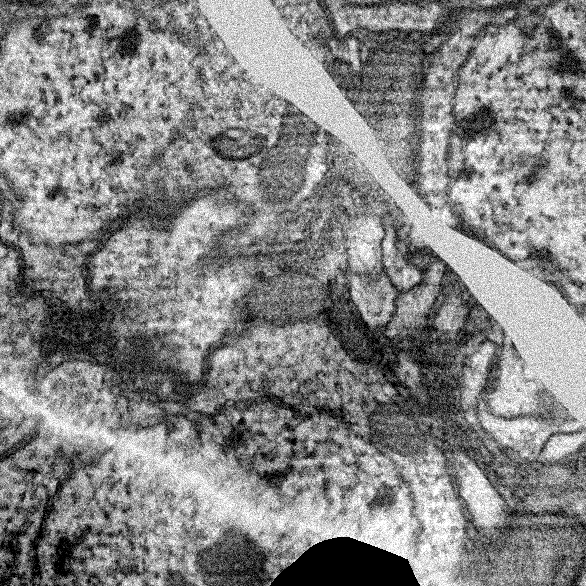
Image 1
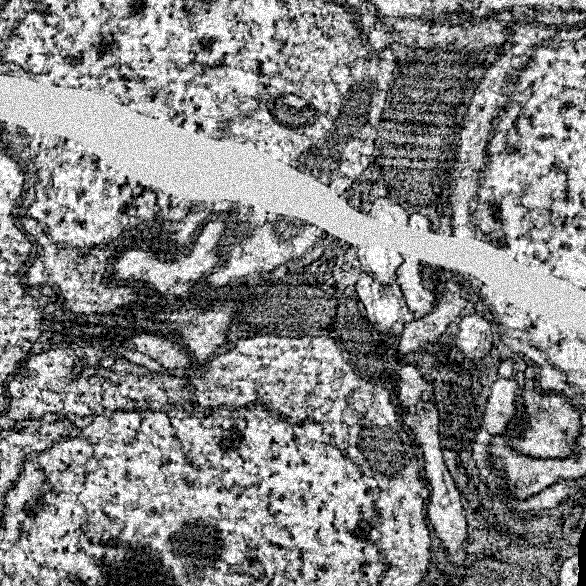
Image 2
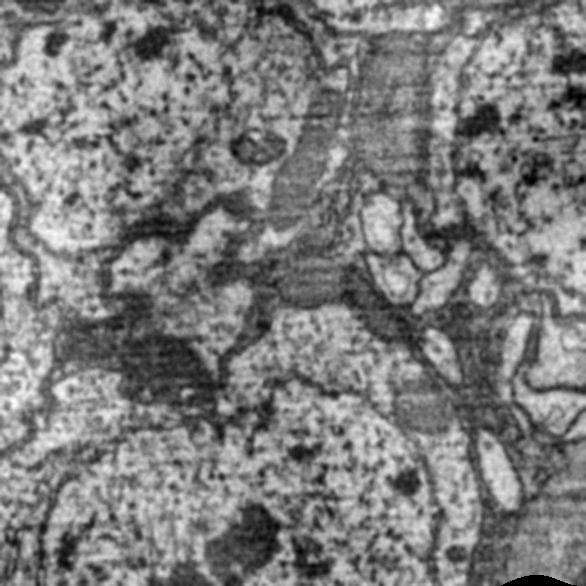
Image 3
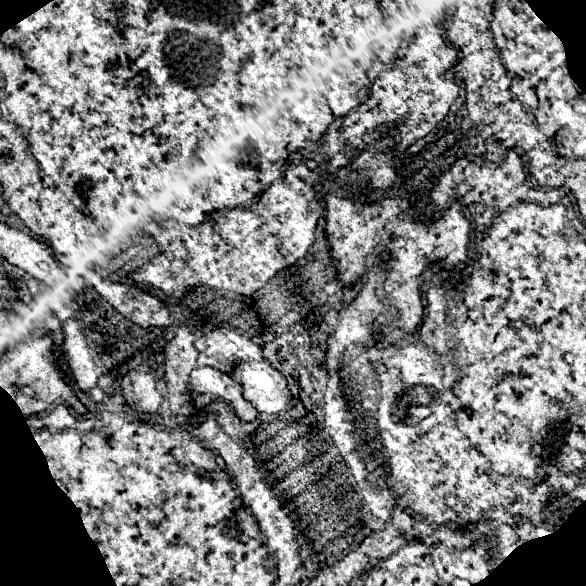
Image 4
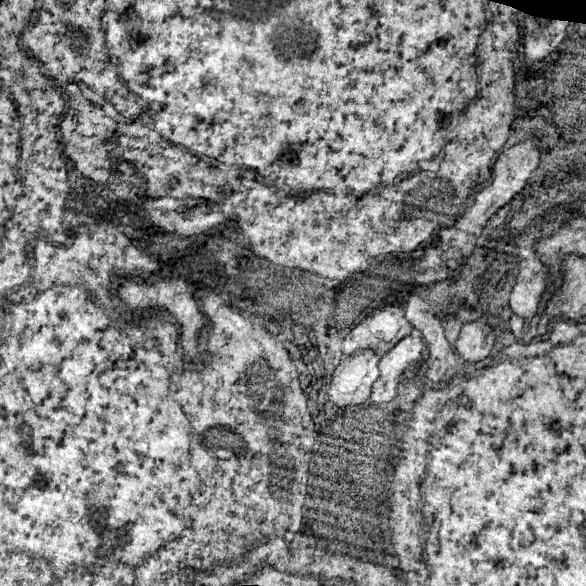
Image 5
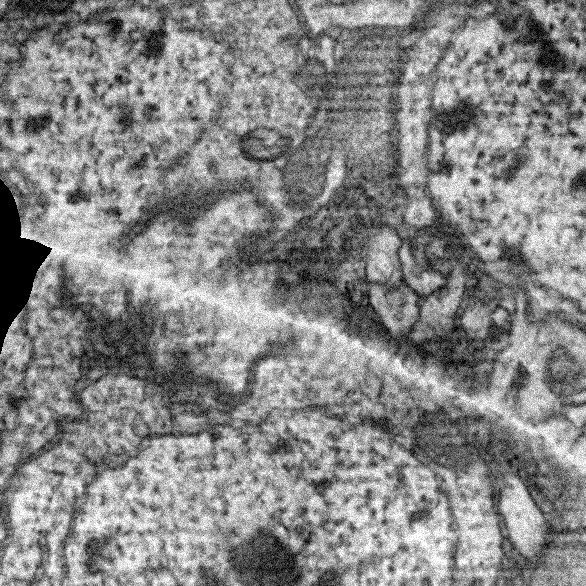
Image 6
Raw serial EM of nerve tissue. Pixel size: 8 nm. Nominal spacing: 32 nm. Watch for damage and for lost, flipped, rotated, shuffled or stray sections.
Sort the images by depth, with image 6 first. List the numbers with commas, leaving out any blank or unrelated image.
6, 1, 3, 4, 2, 5

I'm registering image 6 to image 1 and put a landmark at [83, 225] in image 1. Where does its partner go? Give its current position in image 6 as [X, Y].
[105, 230]

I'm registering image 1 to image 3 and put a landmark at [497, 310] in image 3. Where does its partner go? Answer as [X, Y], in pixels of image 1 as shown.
[463, 337]

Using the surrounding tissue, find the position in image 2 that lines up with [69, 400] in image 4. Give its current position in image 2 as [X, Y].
[530, 387]

